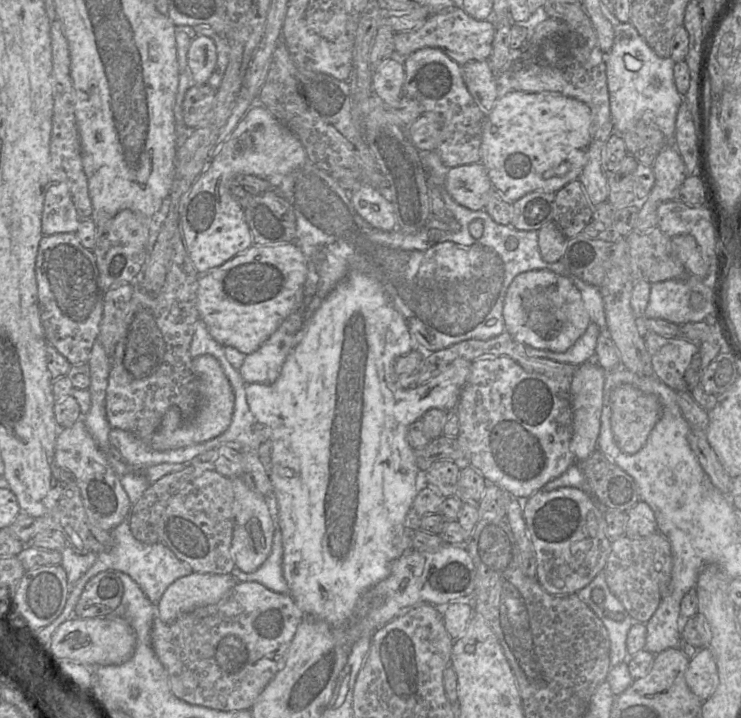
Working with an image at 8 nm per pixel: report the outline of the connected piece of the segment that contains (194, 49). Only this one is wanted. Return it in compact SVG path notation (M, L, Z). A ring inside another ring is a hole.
M196 36L188 50L188 68L195 85L205 85L217 62L216 45L207 36Z

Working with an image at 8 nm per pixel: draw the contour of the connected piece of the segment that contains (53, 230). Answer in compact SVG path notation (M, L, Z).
M52 182L44 199L41 219L42 234L45 236L58 233L75 234L81 220L67 185Z

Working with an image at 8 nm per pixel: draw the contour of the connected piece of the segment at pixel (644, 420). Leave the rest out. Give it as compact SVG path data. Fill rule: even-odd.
M623 384L610 395L611 428L617 446L627 454L637 453L661 417L661 405L656 396Z

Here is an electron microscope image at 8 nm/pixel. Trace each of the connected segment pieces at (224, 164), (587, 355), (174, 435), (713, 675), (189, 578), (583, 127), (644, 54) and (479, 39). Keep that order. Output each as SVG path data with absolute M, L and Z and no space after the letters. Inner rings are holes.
M259 101L249 107L180 203L179 229L199 273L222 265L253 245L244 208L230 192L230 180L239 174L257 177L286 175L307 161L303 144L286 125Z
M591 322L583 335L566 352L557 353L526 346L526 354L528 357L549 359L558 363L580 366L587 361L594 361L599 334L598 326Z
M202 355L192 360L193 370L199 381L200 406L196 415L186 420L176 406L164 414L159 428L145 440L157 451L192 446L213 439L222 434L230 425L234 409L234 393L218 360L211 355Z
M709 647L700 648L690 659L685 679L691 691L703 702L713 694L718 685L718 672Z
M192 572L171 583L156 605L157 616L170 623L201 605L215 604L237 584L231 574Z
M509 90L504 95L499 96L492 110L486 114L480 147L481 162L488 172L493 188L503 200L511 204L532 191L556 193L570 181L578 179L586 165L591 141L591 126L592 115L589 106L578 99L562 95L559 92L523 92L519 90Z
M618 23L613 27L615 31L613 46L608 54L605 54L605 67L609 91L610 111L615 132L626 132L633 129L638 121L653 122L667 137L668 144L676 147L675 126L676 116L684 97L678 92L674 81L674 64L669 58L659 57L645 42L635 27L630 23ZM630 54L641 62L638 70L629 70L624 63L624 55Z
M454 6L446 11L431 14L415 30L396 32L394 45L395 50L403 56L408 56L425 47L439 48L462 66L469 61L489 60L495 32L496 25L492 20L476 20L468 15L462 7Z

